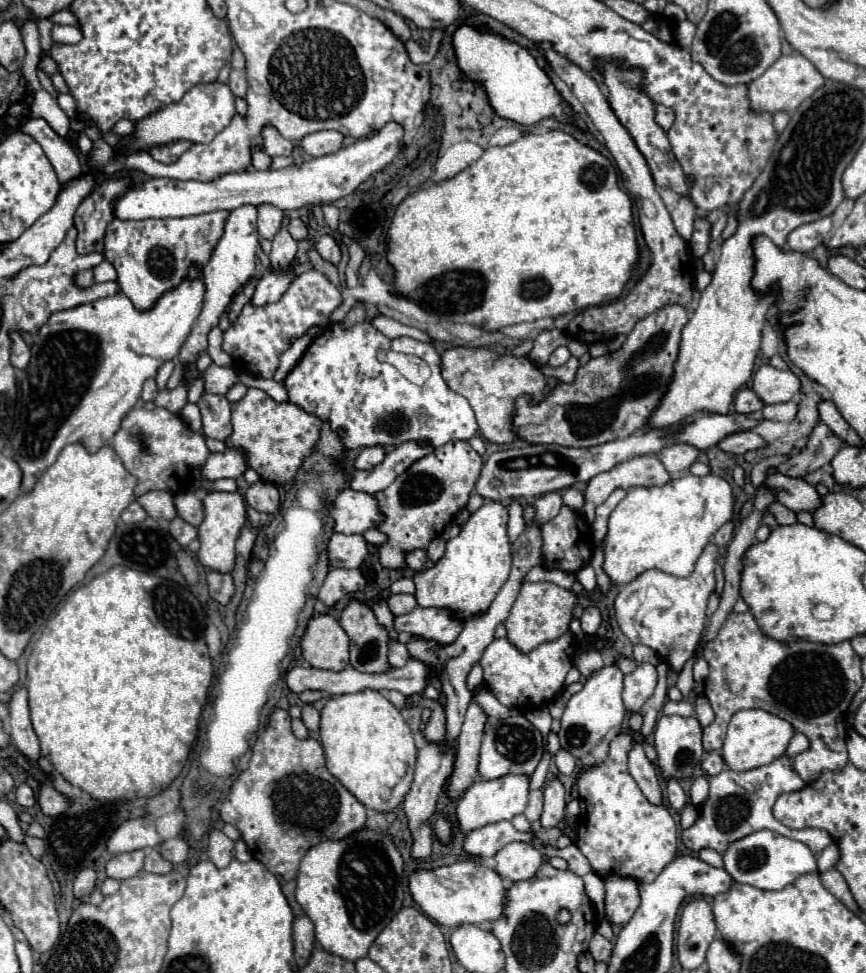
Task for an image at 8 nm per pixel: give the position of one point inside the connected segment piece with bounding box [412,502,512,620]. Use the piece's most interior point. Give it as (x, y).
(476, 563)

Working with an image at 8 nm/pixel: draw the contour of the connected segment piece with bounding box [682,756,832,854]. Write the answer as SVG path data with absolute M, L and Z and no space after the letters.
M782 756L768 766L760 766L760 768L746 770L746 772L734 772L730 768L724 768L720 774L710 778L710 794L700 808L700 818L682 832L682 842L692 852L700 852L702 848L712 848L724 854L730 842L736 842L738 838L744 838L758 830L772 830L786 838L800 840L814 854L820 854L828 844L832 844L832 838L826 830L818 830L818 828L792 830L792 828L780 826L780 822L772 814L774 800L780 794L796 792L796 790L802 790L804 786L806 782L798 776L798 772L794 770L794 760L788 756Z

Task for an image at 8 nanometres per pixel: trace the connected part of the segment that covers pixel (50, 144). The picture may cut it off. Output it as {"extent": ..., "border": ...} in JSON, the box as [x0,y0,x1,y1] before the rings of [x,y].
{"extent":[20,118,82,188],"border":[[[28,118],[22,126],[20,132],[30,134],[44,150],[46,158],[56,170],[56,176],[60,180],[60,186],[64,188],[70,180],[78,178],[82,174],[80,160],[76,148],[70,144],[68,138],[60,138],[46,120],[42,118]]]}

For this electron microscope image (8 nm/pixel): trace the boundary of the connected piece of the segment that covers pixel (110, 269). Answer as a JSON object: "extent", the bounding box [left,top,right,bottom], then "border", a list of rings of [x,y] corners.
{"extent":[94,262,116,282],"border":[[[100,262],[94,268],[94,278],[96,282],[108,282],[108,280],[116,280],[116,270],[110,262]]]}

